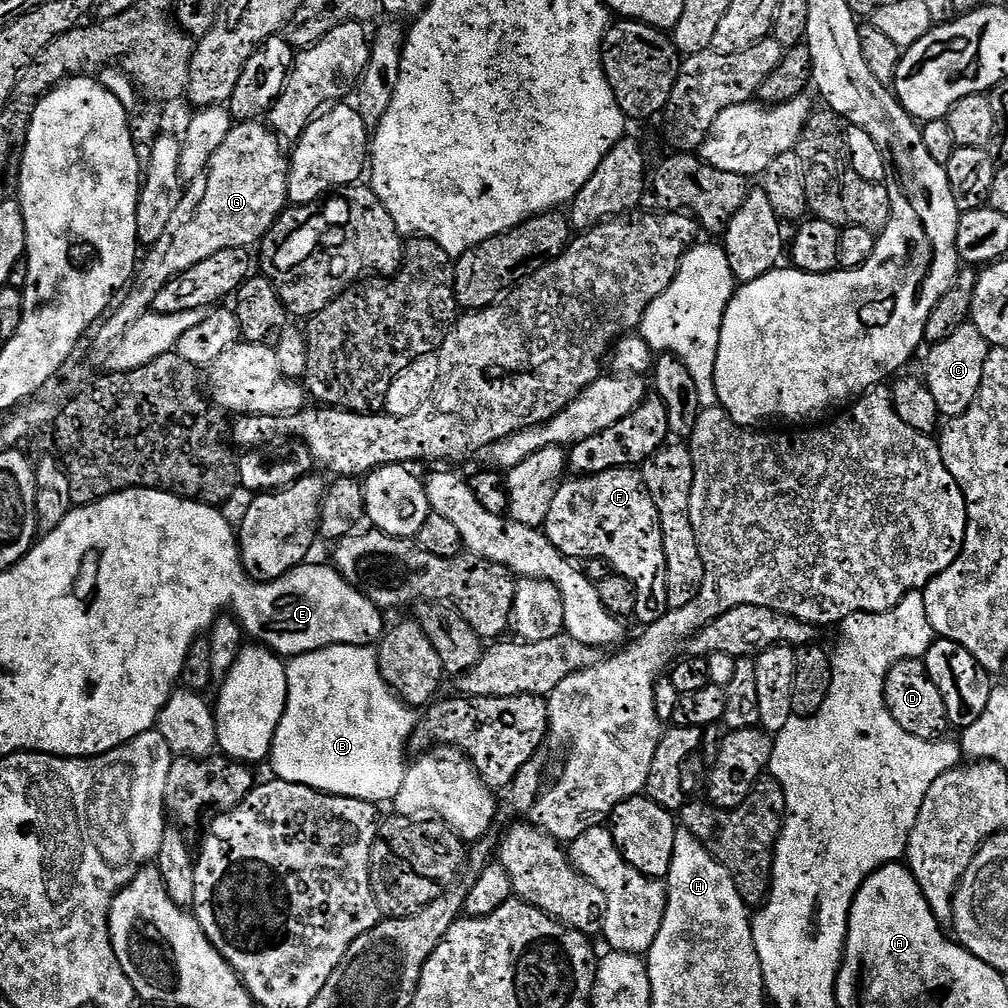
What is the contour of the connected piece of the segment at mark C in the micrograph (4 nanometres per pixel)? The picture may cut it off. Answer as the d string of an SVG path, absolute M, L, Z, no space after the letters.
M971 322L963 324L946 342L938 342L927 349L928 361L924 364L926 383L937 402L941 417L955 418L961 416L974 402L978 390L982 386L982 370L986 366L986 358L990 345Z

